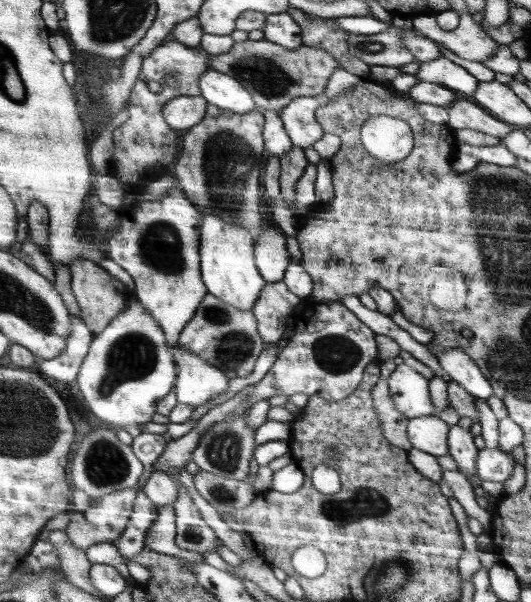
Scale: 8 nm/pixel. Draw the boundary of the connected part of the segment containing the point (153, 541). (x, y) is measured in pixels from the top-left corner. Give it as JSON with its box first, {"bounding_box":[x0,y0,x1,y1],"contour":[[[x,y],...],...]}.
{"bounding_box":[146,505,204,562],"contour":[[[172,505],[159,506],[157,509],[157,519],[149,527],[146,547],[158,551],[159,553],[170,554],[179,558],[186,558],[189,562],[204,562],[196,552],[187,552],[177,547],[175,543],[176,523],[175,511]]]}

